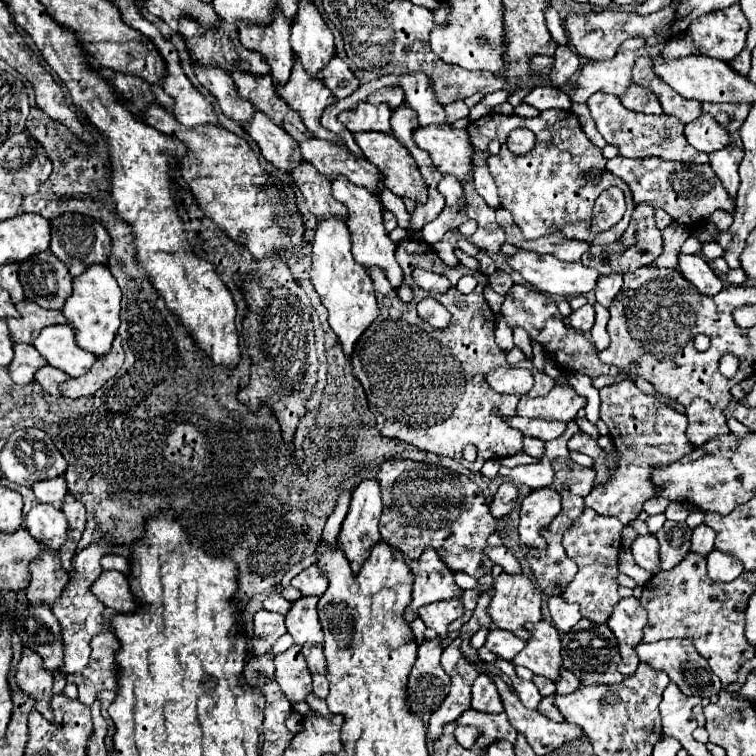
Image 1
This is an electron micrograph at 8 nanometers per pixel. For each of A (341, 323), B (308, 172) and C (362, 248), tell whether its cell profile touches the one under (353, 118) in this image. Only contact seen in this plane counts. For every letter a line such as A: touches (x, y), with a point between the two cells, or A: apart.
A: apart
B: apart
C: apart

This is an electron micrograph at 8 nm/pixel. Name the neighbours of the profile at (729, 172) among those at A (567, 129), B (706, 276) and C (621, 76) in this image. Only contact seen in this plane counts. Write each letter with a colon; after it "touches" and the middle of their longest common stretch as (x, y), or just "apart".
A: apart
B: apart
C: apart

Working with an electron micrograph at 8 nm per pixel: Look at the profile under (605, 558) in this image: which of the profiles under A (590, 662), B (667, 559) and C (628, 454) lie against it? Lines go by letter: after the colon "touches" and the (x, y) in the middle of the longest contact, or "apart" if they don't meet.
A: touches (593, 622)
B: apart
C: touches (605, 515)

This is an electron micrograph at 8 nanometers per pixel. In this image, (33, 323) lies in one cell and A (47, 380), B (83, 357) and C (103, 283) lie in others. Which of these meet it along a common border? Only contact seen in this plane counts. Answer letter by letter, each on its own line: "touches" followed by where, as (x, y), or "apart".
A: apart
B: touches (46, 327)
C: touches (64, 316)

